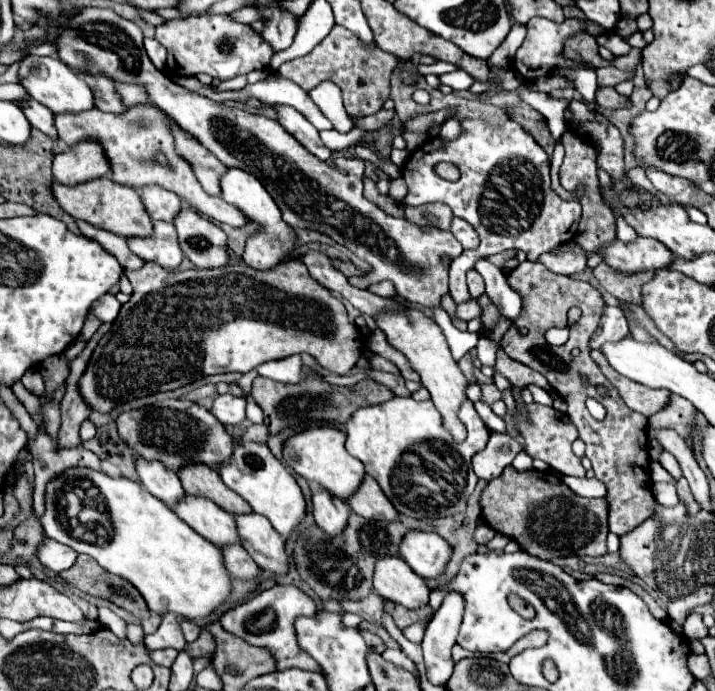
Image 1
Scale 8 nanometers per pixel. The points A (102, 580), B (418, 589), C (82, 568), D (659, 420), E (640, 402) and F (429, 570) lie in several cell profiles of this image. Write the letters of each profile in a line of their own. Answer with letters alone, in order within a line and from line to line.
A C
B
D
E
F

